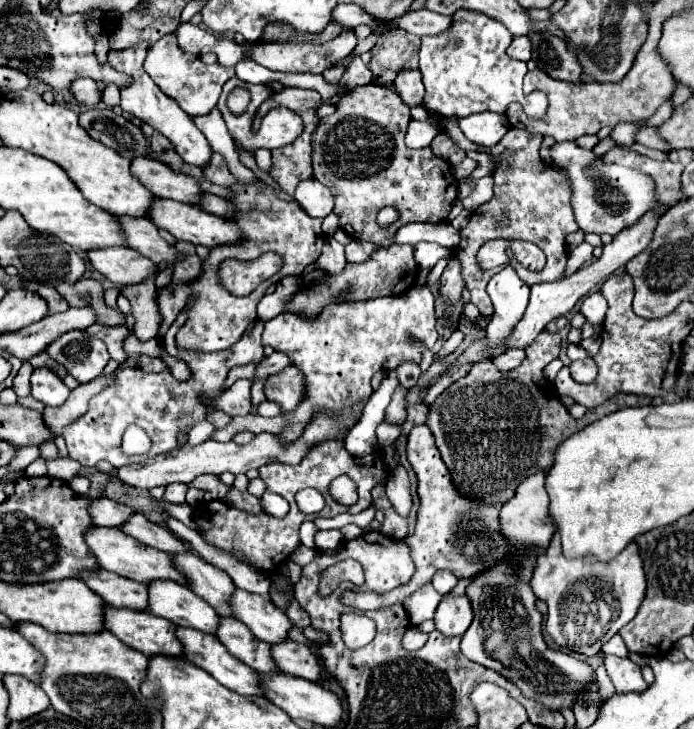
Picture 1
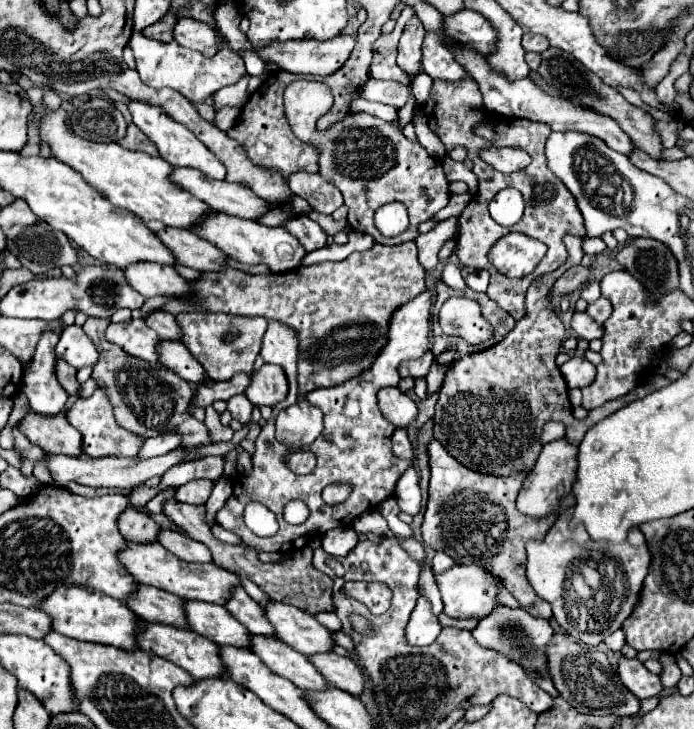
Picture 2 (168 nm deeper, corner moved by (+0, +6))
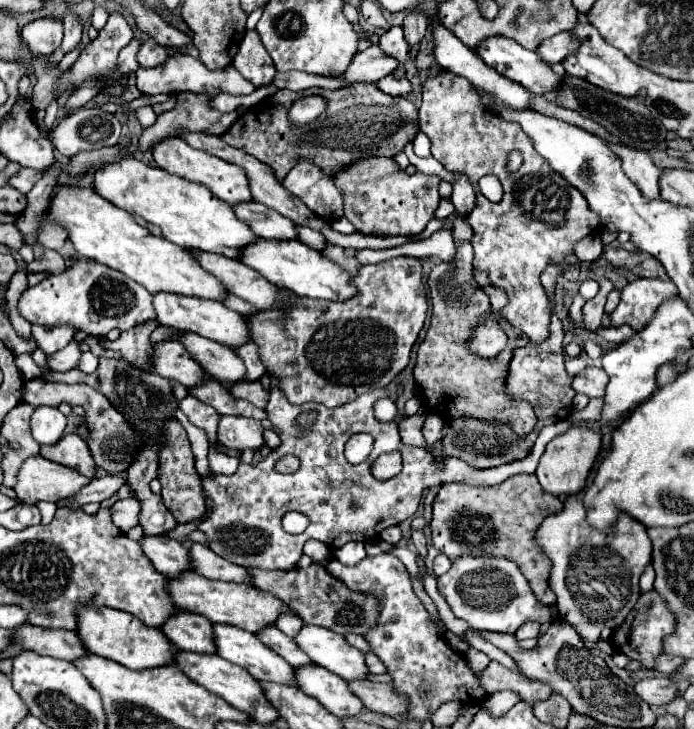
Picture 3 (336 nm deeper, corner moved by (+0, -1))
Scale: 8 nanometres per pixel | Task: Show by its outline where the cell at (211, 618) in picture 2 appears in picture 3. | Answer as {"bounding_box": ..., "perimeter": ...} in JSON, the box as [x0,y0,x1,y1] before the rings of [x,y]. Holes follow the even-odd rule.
{"bounding_box":[213,625,297,687],"perimeter":[[[213,625],[213,631],[215,631],[217,653],[223,659],[227,659],[227,661],[231,661],[235,665],[241,665],[257,681],[271,681],[271,683],[279,683],[279,685],[293,685],[293,687],[297,687],[295,669],[281,655],[271,651],[267,645],[263,645],[253,633],[247,633],[247,631],[239,629],[239,627],[233,627],[233,625]]]}

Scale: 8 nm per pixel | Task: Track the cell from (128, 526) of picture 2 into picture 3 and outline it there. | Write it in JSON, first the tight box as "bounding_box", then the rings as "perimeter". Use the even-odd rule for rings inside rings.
{"bounding_box":[141,535,191,579],"perimeter":[[[163,535],[159,537],[143,537],[141,539],[141,547],[147,553],[147,557],[151,559],[153,567],[163,573],[169,579],[181,577],[183,573],[191,571],[191,555],[189,549],[173,539],[167,539]]]}

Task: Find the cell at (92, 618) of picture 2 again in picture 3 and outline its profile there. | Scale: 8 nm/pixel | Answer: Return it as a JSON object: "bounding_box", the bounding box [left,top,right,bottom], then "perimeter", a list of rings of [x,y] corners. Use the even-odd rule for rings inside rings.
{"bounding_box":[79,607,177,669],"perimeter":[[[89,607],[89,609],[79,609],[79,637],[83,639],[87,651],[117,661],[129,669],[153,669],[153,667],[163,667],[163,665],[171,665],[175,663],[175,655],[177,649],[175,645],[171,645],[171,641],[165,637],[165,633],[161,629],[153,629],[143,625],[143,621],[139,621],[135,615],[131,613],[123,613],[117,609],[109,609],[109,607]]]}

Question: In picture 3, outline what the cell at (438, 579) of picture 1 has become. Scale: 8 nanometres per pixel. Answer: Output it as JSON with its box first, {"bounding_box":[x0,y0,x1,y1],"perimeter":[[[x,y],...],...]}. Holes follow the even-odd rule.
{"bounding_box":[433,553,451,577],"perimeter":[[[439,553],[435,557],[435,561],[433,561],[433,573],[435,573],[435,577],[441,577],[445,571],[449,571],[449,567],[451,567],[451,561],[447,559],[447,555]]]}

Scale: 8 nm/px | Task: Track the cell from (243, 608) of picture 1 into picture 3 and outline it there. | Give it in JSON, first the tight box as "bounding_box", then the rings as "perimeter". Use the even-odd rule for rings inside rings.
{"bounding_box":[295,625,371,681],"perimeter":[[[303,625],[295,641],[317,665],[343,677],[345,681],[367,679],[371,673],[365,665],[365,655],[357,647],[349,645],[339,633],[315,625]]]}

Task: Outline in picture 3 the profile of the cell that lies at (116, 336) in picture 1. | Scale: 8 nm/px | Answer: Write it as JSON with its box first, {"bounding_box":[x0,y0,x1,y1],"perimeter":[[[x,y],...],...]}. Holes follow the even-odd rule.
{"bounding_box":[153,341,211,389],"perimeter":[[[163,341],[153,345],[153,371],[167,379],[177,379],[187,389],[203,385],[211,375],[189,355],[179,341]]]}

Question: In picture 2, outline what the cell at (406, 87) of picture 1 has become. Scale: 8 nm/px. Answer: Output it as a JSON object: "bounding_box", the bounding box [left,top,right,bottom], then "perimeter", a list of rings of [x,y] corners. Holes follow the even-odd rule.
{"bounding_box":[397,18,425,76],"perimeter":[[[413,18],[399,40],[397,50],[397,66],[401,66],[403,72],[417,76],[421,72],[421,42],[425,36],[425,28],[419,22],[419,18]]]}

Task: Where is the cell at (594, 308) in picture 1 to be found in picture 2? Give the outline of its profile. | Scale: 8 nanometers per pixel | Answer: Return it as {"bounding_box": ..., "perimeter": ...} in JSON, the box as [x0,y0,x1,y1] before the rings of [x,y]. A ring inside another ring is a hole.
{"bounding_box":[581,280,601,304],"perimeter":[[[591,280],[591,282],[581,290],[581,298],[587,300],[589,304],[593,304],[599,296],[601,296],[601,292],[599,292],[599,282],[595,282],[595,280]]]}

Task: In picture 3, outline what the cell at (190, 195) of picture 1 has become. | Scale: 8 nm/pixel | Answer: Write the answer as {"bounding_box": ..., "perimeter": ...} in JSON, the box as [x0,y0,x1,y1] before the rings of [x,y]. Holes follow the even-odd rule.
{"bounding_box":[233,201,299,241],"perimeter":[[[255,201],[241,203],[241,205],[235,205],[233,211],[263,239],[277,239],[277,241],[299,239],[295,223],[291,219],[275,213],[273,209],[261,203],[255,203]]]}

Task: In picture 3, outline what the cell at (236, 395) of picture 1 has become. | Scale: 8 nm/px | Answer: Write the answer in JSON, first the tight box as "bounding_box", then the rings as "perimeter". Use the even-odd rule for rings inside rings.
{"bounding_box":[219,417,265,451],"perimeter":[[[221,417],[219,421],[219,443],[235,451],[259,451],[265,445],[261,421],[247,417]]]}

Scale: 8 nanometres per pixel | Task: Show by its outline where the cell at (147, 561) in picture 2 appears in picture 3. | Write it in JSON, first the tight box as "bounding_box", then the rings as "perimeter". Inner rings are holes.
{"bounding_box":[169,573,293,635],"perimeter":[[[183,573],[181,579],[169,579],[169,591],[173,603],[177,603],[181,609],[187,609],[191,613],[205,615],[211,623],[225,623],[235,625],[239,629],[245,629],[253,635],[263,631],[263,627],[275,625],[275,621],[281,615],[293,615],[283,601],[273,597],[267,591],[261,591],[257,587],[249,585],[237,585],[237,583],[223,583],[223,581],[211,581],[207,577],[201,577],[197,573]]]}

